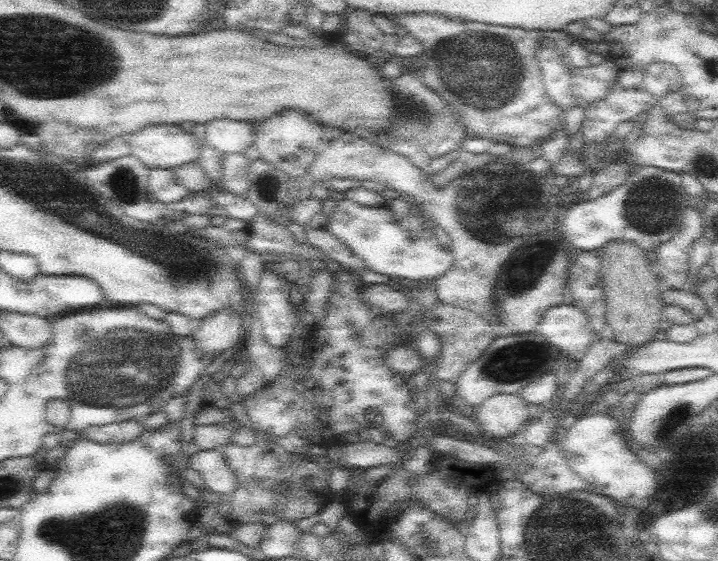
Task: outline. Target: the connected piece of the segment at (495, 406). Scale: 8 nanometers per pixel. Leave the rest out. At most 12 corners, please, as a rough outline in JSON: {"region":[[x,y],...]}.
{"region":[[517,394],[489,396],[475,426],[489,438],[521,434],[527,402]]}

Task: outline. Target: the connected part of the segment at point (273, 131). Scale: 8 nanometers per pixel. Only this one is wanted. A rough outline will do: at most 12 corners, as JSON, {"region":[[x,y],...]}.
{"region":[[301,110],[251,122],[253,146],[291,180],[325,150],[327,130]]}

